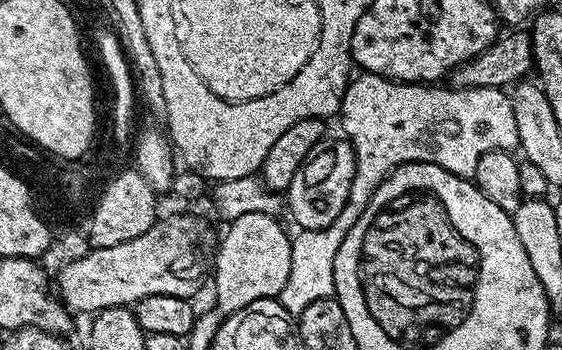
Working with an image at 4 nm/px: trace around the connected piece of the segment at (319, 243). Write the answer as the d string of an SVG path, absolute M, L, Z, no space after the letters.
M359 72L352 77L347 83L347 90L343 93L343 109L341 111L341 119L343 118L343 130L346 141L351 143L351 147L355 150L355 175L351 181L349 188L349 196L345 200L345 208L341 208L341 216L337 216L337 220L333 220L333 224L329 224L320 230L299 230L298 233L291 238L292 263L289 267L288 282L281 288L277 300L283 305L288 314L298 316L305 308L309 308L309 304L313 304L313 300L325 300L335 296L335 281L333 280L333 260L337 260L337 248L341 248L341 240L345 240L345 236L349 236L349 228L353 228L353 224L357 224L357 220L361 216L361 212L365 212L365 208L369 204L369 200L373 196L373 192L378 186L387 179L388 174L398 166L404 166L410 162L424 162L425 164L437 164L441 168L445 168L449 172L453 172L459 178L468 180L474 179L475 169L477 168L477 160L481 160L481 156L485 156L485 152L490 150L514 151L519 145L519 133L517 132L517 120L513 116L514 101L510 97L506 98L506 93L497 88L469 88L468 90L456 90L454 88L446 88L442 90L439 84L408 84L406 82L397 82L389 78L382 78L379 74L369 74Z

